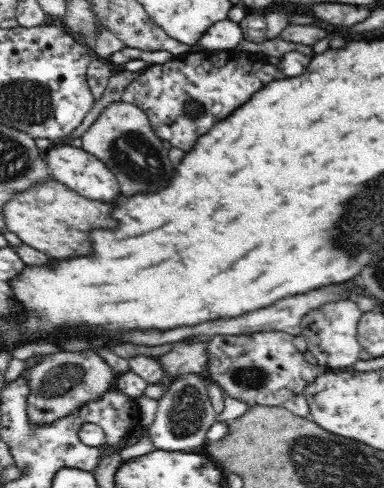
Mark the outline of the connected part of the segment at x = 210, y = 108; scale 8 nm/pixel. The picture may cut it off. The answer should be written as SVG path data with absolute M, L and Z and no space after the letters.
M209 46L197 51L185 52L173 55L163 64L149 65L143 71L138 72L137 77L123 90L122 100L135 104L144 111L149 118L152 130L162 141L169 141L173 147L189 151L193 143L199 139L199 135L205 135L213 123L219 119L225 119L227 113L231 115L239 105L243 105L247 99L251 99L253 93L263 89L267 83L275 79L285 79L285 73L270 64L264 58L258 57L256 52L237 50L215 50Z

